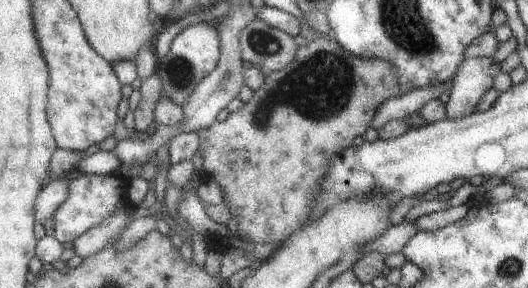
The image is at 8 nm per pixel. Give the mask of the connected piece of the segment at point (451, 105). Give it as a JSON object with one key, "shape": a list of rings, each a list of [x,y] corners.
{"shape":[[[492,57],[464,58],[458,64],[444,104],[445,118],[460,119],[476,111],[477,101],[489,90],[493,76],[500,70]]]}

